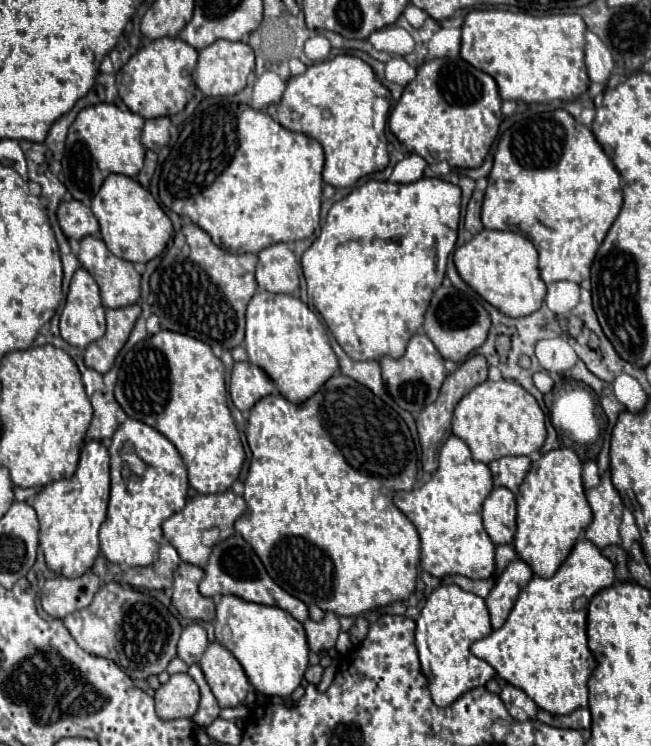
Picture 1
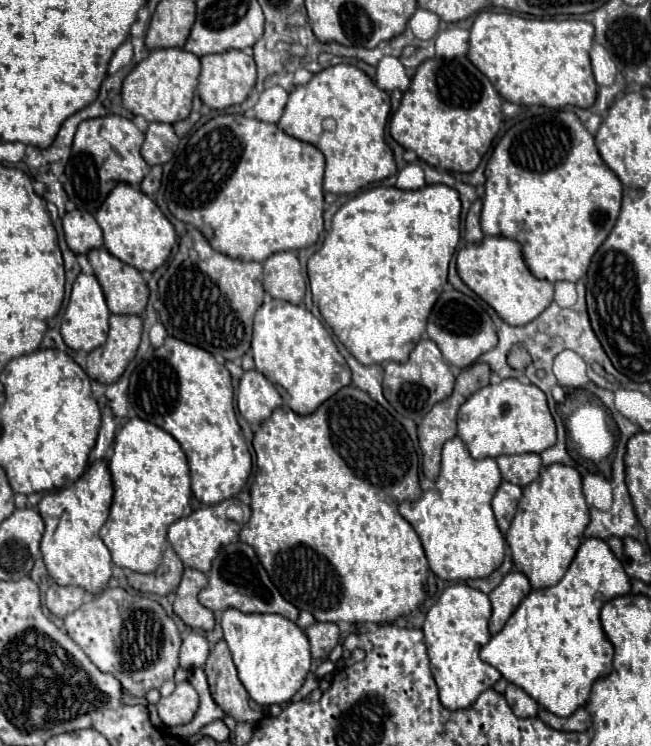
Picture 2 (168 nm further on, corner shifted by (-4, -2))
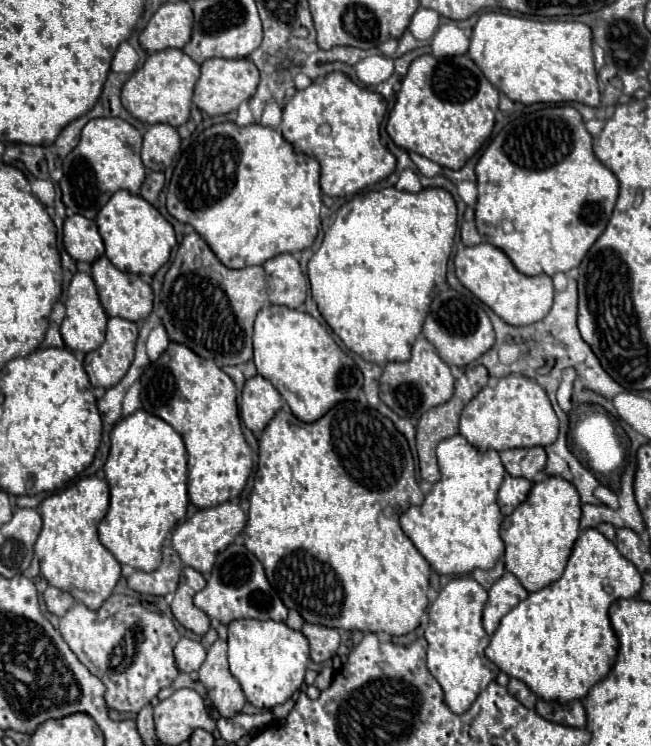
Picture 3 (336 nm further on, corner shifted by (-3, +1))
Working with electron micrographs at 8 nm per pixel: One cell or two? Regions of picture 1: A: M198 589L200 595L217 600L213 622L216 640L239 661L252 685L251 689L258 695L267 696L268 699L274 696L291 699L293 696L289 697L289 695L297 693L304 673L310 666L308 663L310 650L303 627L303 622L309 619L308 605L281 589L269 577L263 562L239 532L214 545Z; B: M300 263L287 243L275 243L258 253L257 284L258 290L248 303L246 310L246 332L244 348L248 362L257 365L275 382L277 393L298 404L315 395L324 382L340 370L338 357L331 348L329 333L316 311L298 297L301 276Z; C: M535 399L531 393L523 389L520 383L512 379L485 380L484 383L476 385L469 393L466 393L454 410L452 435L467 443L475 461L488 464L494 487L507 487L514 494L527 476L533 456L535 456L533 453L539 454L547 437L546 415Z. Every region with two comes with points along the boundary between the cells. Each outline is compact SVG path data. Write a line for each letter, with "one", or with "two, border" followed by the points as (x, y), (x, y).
A: two, border (216, 599), (223, 594), (234, 594), (251, 602), (278, 606), (286, 610), (302, 624)
B: two, border (258, 288), (260, 287), (270, 292), (297, 295)
C: two, border (532, 457), (529, 455), (506, 455), (495, 458), (488, 464)

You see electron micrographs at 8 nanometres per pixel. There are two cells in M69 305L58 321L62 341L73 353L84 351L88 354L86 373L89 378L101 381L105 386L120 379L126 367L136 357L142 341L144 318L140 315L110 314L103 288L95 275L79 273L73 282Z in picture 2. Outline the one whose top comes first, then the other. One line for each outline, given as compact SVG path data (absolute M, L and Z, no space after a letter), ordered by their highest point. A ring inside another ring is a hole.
M79 273L73 282L69 305L61 319L58 321L62 341L70 347L73 353L84 351L89 353L92 349L100 347L105 343L109 334L109 308L105 302L103 288L95 275Z
M110 314L109 325L105 343L88 353L86 369L89 378L101 381L105 386L119 380L136 357L142 341L144 318L140 315Z

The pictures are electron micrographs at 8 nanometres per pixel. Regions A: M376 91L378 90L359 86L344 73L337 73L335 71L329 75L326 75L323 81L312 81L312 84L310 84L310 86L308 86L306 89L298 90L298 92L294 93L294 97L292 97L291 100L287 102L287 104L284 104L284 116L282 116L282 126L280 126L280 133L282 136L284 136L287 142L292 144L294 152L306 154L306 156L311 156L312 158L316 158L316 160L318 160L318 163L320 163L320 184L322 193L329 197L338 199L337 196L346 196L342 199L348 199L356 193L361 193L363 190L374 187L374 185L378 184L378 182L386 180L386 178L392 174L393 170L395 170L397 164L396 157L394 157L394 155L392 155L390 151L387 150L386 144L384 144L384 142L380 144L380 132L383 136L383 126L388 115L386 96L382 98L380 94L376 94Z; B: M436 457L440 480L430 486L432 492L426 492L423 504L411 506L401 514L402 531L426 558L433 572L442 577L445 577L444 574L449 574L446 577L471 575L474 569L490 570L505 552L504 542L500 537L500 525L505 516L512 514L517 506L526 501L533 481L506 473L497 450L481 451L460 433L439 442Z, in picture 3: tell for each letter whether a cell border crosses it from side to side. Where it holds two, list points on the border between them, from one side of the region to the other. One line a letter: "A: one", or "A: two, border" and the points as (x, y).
A: one
B: two, border (506, 473), (503, 476), (496, 496), (497, 505), (505, 515)

